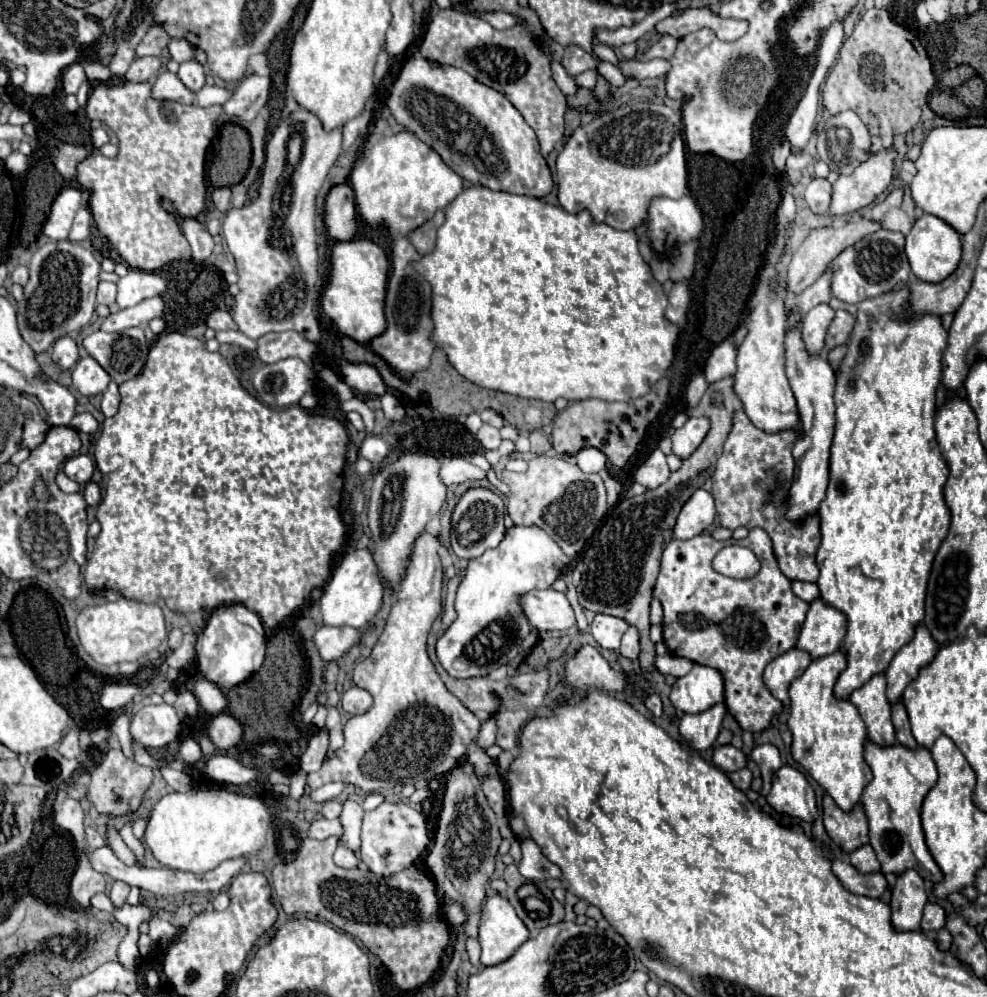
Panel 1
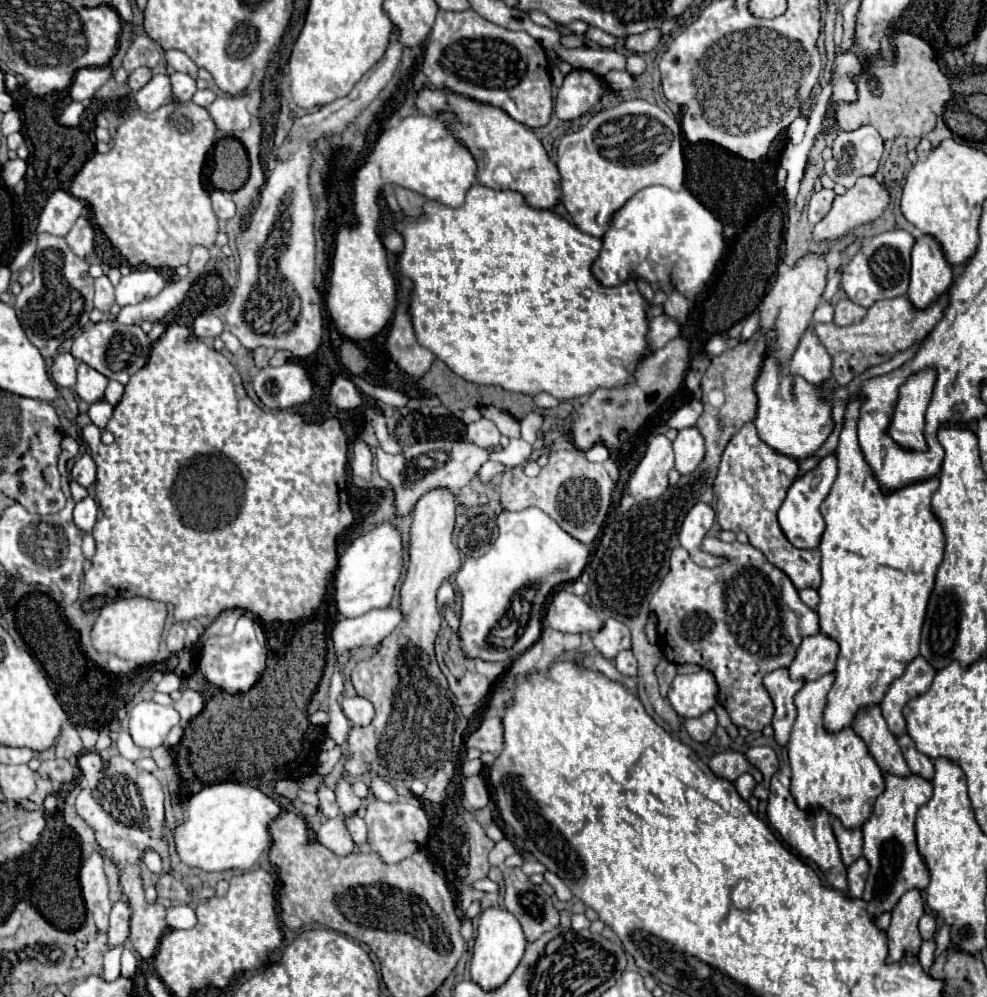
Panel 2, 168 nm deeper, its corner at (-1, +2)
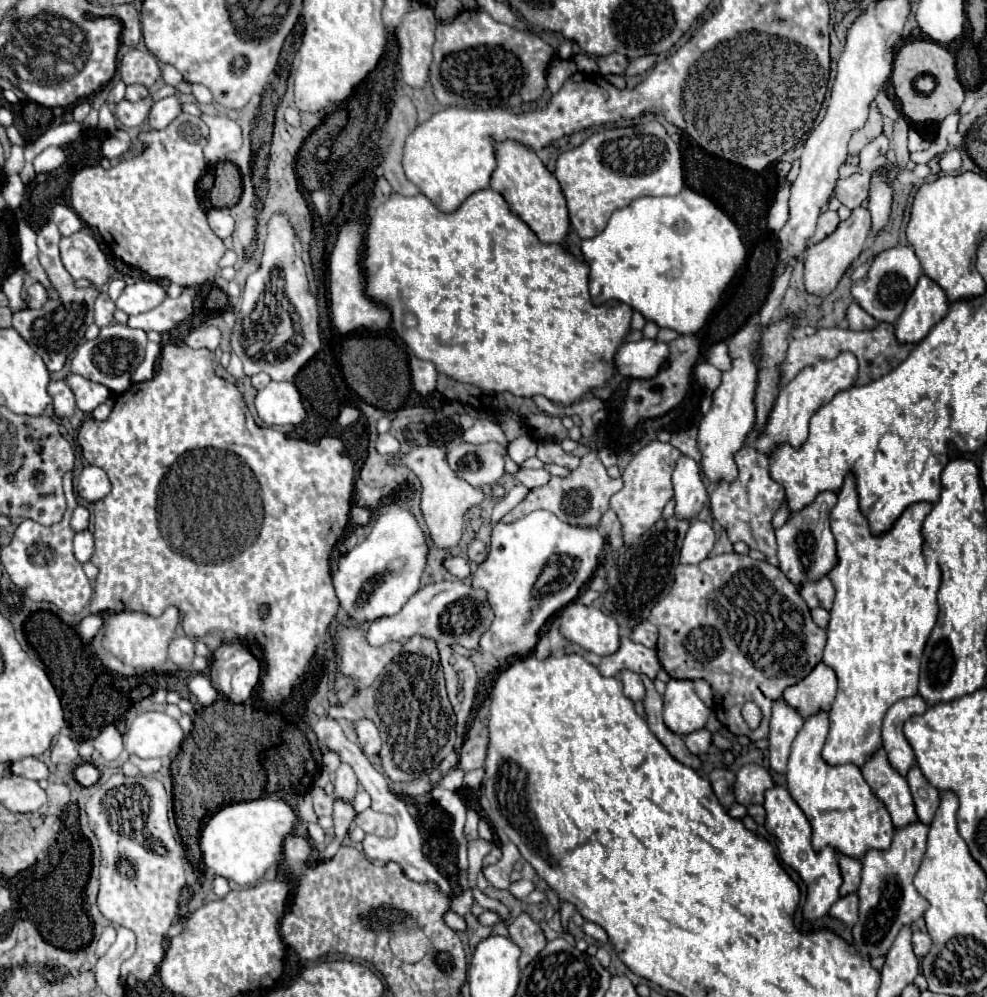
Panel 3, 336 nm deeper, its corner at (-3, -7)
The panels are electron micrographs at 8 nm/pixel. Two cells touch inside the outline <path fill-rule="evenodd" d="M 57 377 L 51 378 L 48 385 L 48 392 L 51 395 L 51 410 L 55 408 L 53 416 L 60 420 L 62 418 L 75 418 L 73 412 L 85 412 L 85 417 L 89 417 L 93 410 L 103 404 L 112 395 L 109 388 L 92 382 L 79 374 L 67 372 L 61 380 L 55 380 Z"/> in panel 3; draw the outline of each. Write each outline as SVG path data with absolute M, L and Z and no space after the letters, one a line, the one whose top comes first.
M67 372L64 378L75 395L77 412L80 413L80 410L83 410L85 417L89 417L99 404L106 402L112 395L109 388L106 388L103 384L92 382L92 380L83 378L79 374Z
M57 377L51 378L48 385L48 392L51 395L52 405L51 410L55 408L53 416L60 420L62 418L75 418L73 412L76 414L76 399L70 386L67 385L66 379L61 377L61 380L55 380Z

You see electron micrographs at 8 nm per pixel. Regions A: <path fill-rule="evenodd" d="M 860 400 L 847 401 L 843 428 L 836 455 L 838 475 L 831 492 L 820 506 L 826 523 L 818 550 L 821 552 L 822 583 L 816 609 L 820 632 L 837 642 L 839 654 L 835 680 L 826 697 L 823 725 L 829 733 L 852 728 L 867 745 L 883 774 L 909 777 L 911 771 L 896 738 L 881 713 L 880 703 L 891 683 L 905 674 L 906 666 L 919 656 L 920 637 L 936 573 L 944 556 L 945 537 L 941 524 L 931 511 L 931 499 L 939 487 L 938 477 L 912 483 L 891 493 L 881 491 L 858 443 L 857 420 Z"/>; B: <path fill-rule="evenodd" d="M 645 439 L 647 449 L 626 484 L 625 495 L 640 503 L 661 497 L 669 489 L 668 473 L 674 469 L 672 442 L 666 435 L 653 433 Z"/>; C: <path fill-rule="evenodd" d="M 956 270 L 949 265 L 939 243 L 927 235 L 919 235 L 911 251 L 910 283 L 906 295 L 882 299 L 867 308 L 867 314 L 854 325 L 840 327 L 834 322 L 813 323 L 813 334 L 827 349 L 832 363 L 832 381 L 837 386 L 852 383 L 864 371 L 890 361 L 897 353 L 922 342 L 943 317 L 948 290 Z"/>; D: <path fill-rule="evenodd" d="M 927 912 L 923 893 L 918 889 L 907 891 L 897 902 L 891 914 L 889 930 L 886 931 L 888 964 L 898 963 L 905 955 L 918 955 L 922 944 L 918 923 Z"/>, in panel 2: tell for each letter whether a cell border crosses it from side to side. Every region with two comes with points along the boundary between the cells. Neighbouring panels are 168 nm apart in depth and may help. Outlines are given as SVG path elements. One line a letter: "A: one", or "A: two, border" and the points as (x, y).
A: two, border (879, 706), (873, 705), (863, 708), (853, 718), (852, 727)
B: one
C: two, border (946, 293), (922, 309), (916, 308), (906, 295)
D: one

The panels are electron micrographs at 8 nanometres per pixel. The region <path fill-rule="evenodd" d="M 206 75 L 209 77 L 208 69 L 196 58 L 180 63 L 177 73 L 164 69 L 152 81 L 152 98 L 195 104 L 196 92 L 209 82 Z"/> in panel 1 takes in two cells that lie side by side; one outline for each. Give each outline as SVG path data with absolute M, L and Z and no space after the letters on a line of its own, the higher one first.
M196 58L180 63L177 75L182 83L194 92L202 89L204 84L209 82L209 79L206 79L206 75L209 77L208 69L206 69L205 65L198 62Z
M167 69L160 71L152 81L151 95L157 100L169 100L184 105L195 104L196 100L196 92L189 90L177 73L172 73Z

